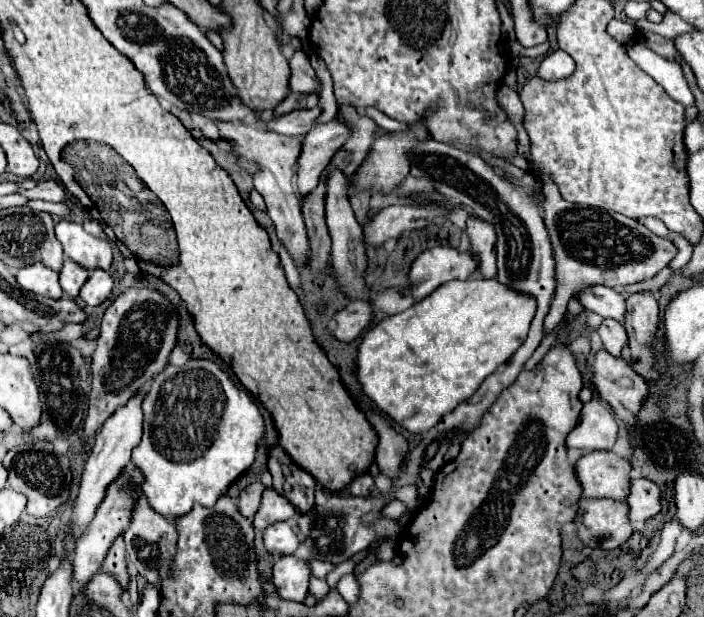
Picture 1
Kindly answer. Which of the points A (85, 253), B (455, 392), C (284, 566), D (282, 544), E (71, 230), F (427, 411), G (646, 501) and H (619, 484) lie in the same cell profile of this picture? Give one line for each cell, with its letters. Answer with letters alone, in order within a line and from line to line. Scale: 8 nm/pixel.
A E
B F
C
D
G
H

